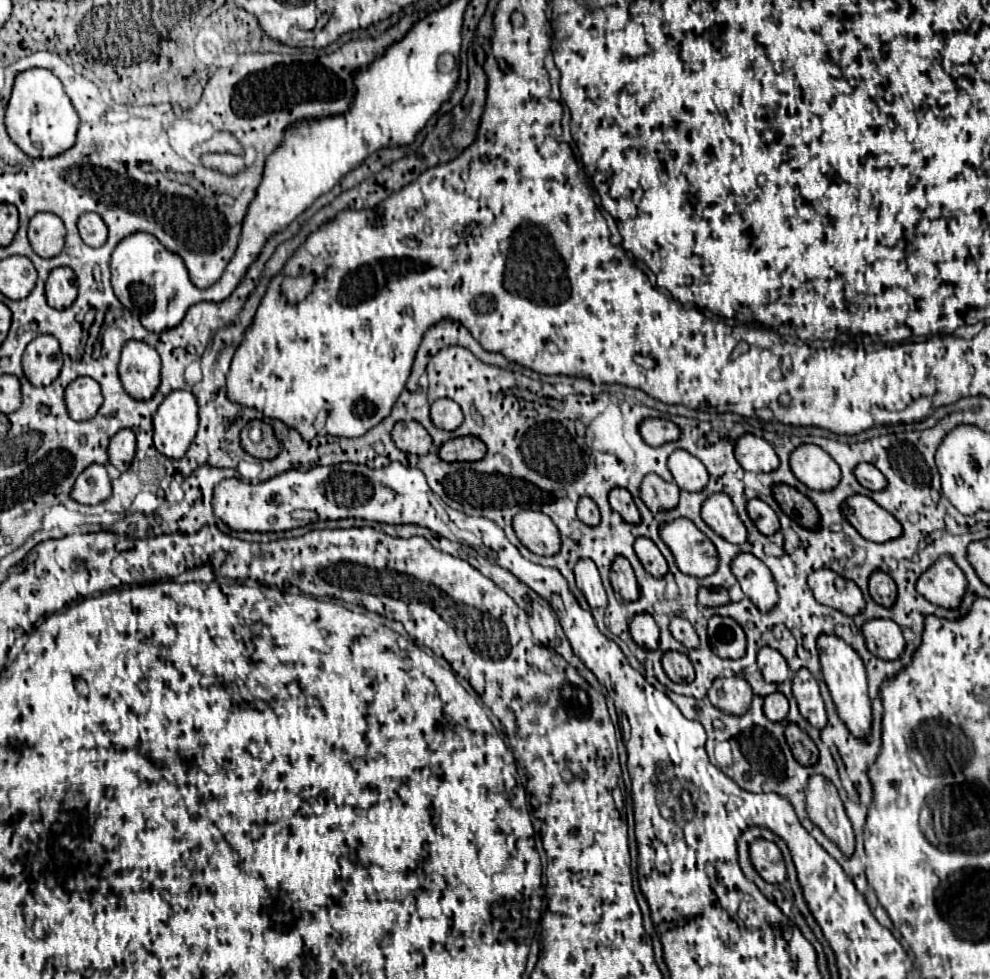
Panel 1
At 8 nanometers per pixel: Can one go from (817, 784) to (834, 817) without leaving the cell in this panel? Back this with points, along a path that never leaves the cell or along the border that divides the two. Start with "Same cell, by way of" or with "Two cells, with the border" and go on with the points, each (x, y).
Same cell, by way of (829, 810)

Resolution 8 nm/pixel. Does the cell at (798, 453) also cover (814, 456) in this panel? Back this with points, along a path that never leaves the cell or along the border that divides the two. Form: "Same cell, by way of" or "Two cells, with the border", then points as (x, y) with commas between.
Same cell, by way of (806, 451)

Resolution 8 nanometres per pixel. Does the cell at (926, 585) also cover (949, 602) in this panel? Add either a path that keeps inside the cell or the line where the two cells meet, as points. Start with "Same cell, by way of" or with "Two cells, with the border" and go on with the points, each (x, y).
Same cell, by way of (937, 595)

